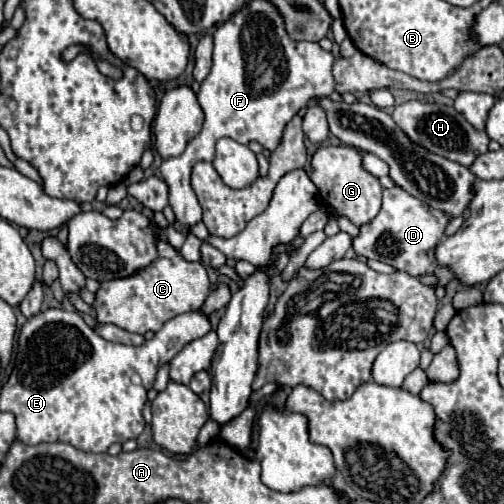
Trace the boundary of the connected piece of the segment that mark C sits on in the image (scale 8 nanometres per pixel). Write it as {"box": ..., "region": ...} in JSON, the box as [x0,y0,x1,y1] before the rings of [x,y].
{"box":[93,239,209,335],"region":[[[163,239],[159,241],[159,257],[147,269],[127,277],[101,283],[97,299],[93,303],[97,311],[97,321],[113,323],[129,333],[145,335],[147,331],[159,331],[165,321],[199,309],[209,295],[209,277],[201,263],[187,263],[179,251],[175,251]]]}

